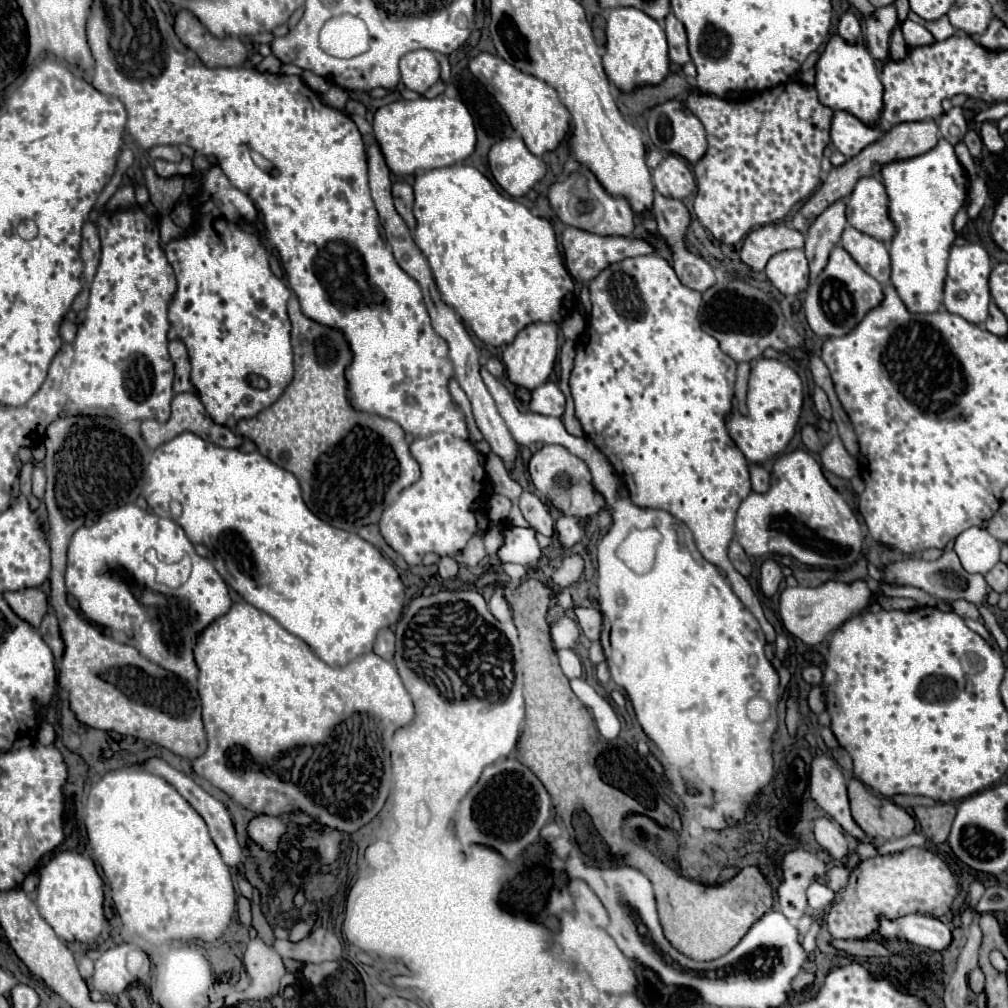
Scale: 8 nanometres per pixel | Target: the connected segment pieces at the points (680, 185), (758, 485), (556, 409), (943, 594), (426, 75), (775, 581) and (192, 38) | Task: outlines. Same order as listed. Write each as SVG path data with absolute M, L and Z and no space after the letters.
M672 153L652 171L652 183L664 197L672 199L684 199L696 189L696 177L688 165Z
M750 465L750 479L752 479L752 489L756 493L764 493L768 489L768 481L770 481L770 473L760 467L760 465Z
M546 381L544 385L540 385L538 389L532 391L530 409L534 413L562 417L564 407L566 407L566 397L564 397L564 393L558 389L558 385L554 381Z
M944 551L940 559L936 561L924 561L924 559L904 559L904 561L898 561L898 563L892 563L886 567L884 571L884 577L886 581L892 581L892 583L900 583L900 585L912 585L912 587L918 587L918 589L924 589L926 593L934 595L936 599L942 599L946 603L952 603L954 599L966 599L966 597L972 597L970 601L974 601L978 607L984 605L984 597L988 593L988 585L984 581L984 575L970 575L958 555L954 555L954 551Z
M418 49L406 53L400 59L400 73L402 73L402 83L408 89L416 93L424 93L440 79L440 65L432 51Z
M766 561L762 565L762 577L760 577L760 589L766 597L772 597L782 581L782 571L776 561Z
M186 9L176 15L174 23L178 39L190 47L206 67L242 67L246 61L246 47L238 37L218 39Z

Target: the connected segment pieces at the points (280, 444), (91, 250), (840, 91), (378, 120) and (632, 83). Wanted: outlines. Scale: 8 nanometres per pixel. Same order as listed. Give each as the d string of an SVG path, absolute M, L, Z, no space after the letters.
M292 295L288 301L288 317L292 321L292 347L294 347L294 379L286 387L284 395L252 419L242 419L236 425L236 433L252 439L258 451L276 465L294 473L300 481L304 503L308 509L332 527L356 533L364 525L380 521L382 511L402 493L410 483L420 479L418 461L410 455L410 445L404 439L402 427L380 415L366 415L354 411L346 395L346 367L352 363L350 345L340 329L326 327L308 319L300 311L298 297Z
M86 221L84 229L82 229L80 257L84 261L84 281L88 283L94 277L94 273L98 269L98 261L100 261L100 239L98 239L96 225L90 221Z
M832 35L816 63L816 91L822 105L834 111L848 111L864 125L872 127L882 115L882 81L864 45L850 45L842 37Z
M438 95L434 99L394 101L374 115L374 137L396 175L410 175L414 169L438 169L464 161L476 147L476 127L468 107L460 101Z
M616 7L608 15L606 25L606 55L602 57L604 71L620 91L632 91L638 85L658 85L668 75L668 41L656 19L636 7Z

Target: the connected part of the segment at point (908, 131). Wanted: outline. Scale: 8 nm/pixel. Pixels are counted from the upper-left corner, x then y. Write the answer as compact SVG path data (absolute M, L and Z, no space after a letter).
M914 121L914 123L900 123L900 125L894 125L890 127L882 139L878 139L876 143L868 145L866 149L862 149L856 157L848 159L844 165L840 167L832 167L832 171L828 173L828 177L820 183L820 187L814 191L814 195L800 207L800 211L794 215L792 219L792 227L798 229L800 233L806 233L808 227L812 225L812 221L834 201L838 199L844 199L852 193L856 181L860 177L868 177L868 175L878 175L880 173L880 167L884 163L890 163L890 161L896 161L896 159L908 159L908 157L916 157L916 155L922 155L930 149L934 149L938 143L938 125L934 121Z

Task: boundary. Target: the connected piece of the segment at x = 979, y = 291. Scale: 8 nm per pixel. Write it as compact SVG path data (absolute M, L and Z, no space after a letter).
M976 243L968 245L954 245L950 249L948 259L948 275L944 279L944 307L964 317L972 325L982 325L988 317L989 303L991 301L988 286L990 275L990 257L988 251Z

